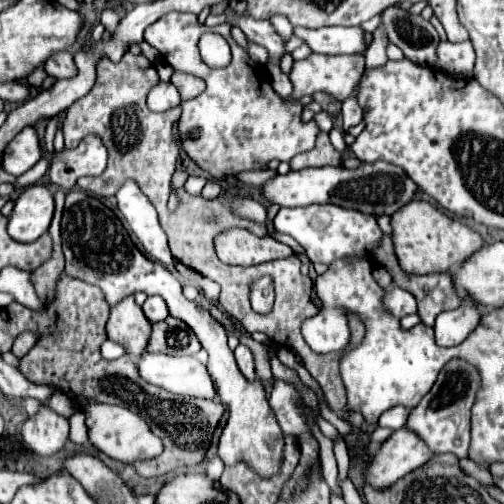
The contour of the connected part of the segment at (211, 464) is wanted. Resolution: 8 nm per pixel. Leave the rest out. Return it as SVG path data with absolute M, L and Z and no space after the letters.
M214 456L212 460L208 460L206 474L208 474L208 478L210 478L210 480L218 480L218 478L222 476L222 470L224 470L224 466L222 466L222 460L220 460L218 456Z

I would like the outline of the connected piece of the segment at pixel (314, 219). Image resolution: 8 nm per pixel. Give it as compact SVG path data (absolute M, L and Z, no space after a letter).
M310 204L304 208L280 208L276 218L276 230L282 234L290 234L304 250L312 262L332 264L344 256L366 256L374 262L374 248L378 246L382 234L376 224L376 216L362 214L358 210L346 210L334 204Z

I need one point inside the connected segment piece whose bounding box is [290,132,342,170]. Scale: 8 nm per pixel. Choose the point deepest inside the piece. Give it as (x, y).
(323, 154)

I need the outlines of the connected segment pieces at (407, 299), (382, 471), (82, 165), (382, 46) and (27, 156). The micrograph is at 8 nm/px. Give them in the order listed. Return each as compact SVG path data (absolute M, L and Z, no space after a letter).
M392 286L390 290L386 290L386 294L384 294L384 306L398 320L416 312L416 300L414 300L414 296L410 292L398 288L398 286Z
M400 428L392 432L392 436L368 462L364 470L364 482L374 490L386 490L396 480L422 466L422 462L428 462L430 456L430 450L426 450L426 444L416 434Z
M86 134L72 150L60 150L50 160L50 180L58 188L70 192L80 176L98 176L106 170L108 152L98 134Z
M380 24L376 30L374 30L374 40L366 52L366 66L368 68L374 68L374 66L380 66L380 64L386 64L388 62L388 56L386 56L386 46L388 46L388 34L386 34L386 28Z
M26 126L16 138L6 146L2 154L2 170L20 176L30 170L40 160L40 146L38 136L32 126Z

